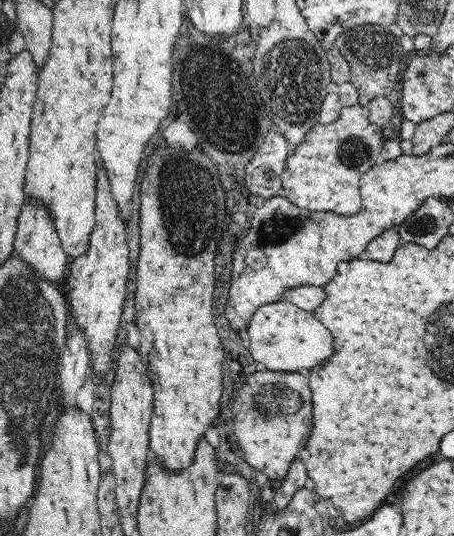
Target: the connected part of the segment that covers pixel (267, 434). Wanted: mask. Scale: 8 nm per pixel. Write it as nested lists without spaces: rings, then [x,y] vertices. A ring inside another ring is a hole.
[[[255,371],[253,375],[247,375],[247,381],[239,391],[239,403],[241,409],[237,409],[239,413],[233,417],[234,435],[237,435],[245,461],[253,469],[265,473],[269,480],[282,481],[313,429],[307,377],[293,371]]]

